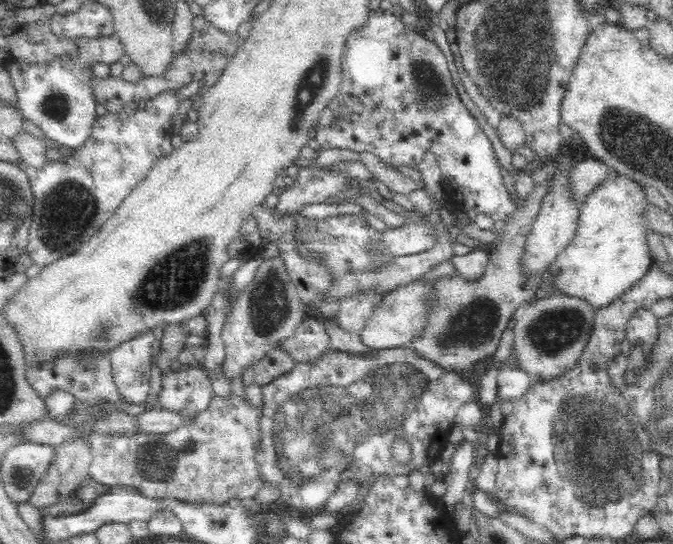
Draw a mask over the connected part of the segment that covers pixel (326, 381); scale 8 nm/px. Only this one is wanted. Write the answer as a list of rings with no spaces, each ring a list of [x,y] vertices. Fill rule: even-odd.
[[[404,346],[367,351],[366,353],[346,353],[346,351],[330,348],[314,361],[295,363],[292,370],[280,374],[272,382],[263,385],[261,393],[262,402],[260,402],[258,416],[258,440],[254,444],[254,460],[256,461],[260,478],[263,482],[268,482],[280,489],[280,498],[272,506],[278,506],[280,510],[294,510],[294,512],[299,512],[305,517],[307,515],[306,512],[321,510],[340,483],[354,483],[359,489],[362,486],[361,484],[370,481],[373,474],[378,474],[378,472],[392,476],[399,474],[408,476],[412,470],[418,470],[424,464],[430,464],[438,460],[440,451],[448,442],[447,438],[451,428],[454,426],[455,412],[464,402],[475,400],[472,385],[468,381],[464,381],[461,375],[458,376],[458,374],[451,374],[440,369],[434,363],[419,358],[414,351]],[[396,436],[407,438],[412,443],[413,459],[406,466],[394,463],[392,457],[390,457],[388,444]]]

